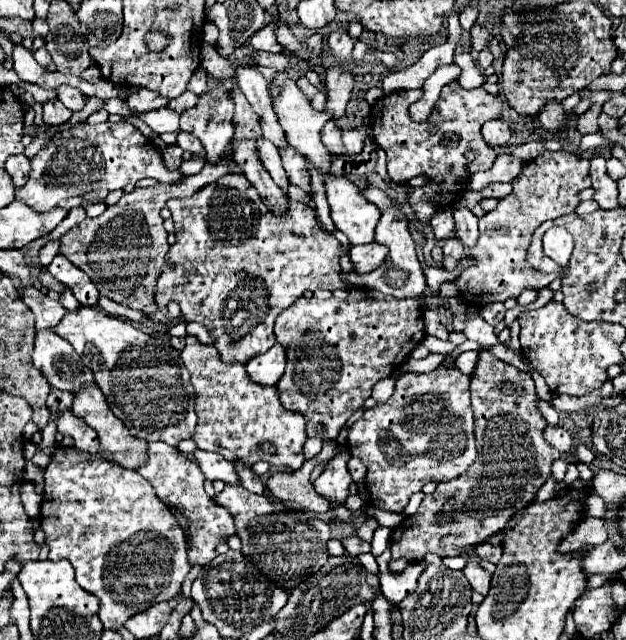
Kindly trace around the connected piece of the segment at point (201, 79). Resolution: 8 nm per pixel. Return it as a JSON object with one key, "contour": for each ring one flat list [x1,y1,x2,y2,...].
{"contour":[[199,68,199,70,191,76,191,80,189,80,187,88,189,88,191,92,195,92,197,96,199,96,199,94,203,94,203,92,207,90,207,72,205,72,203,68]]}

